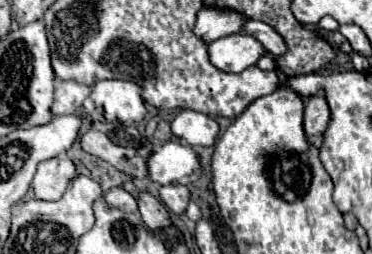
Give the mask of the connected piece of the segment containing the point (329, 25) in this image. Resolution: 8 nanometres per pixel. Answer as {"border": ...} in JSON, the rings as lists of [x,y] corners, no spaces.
{"border":[[[330,16],[323,17],[318,24],[310,25],[310,24],[302,24],[303,28],[309,28],[309,30],[325,30],[328,32],[337,31],[339,28],[339,23],[331,18]]]}

